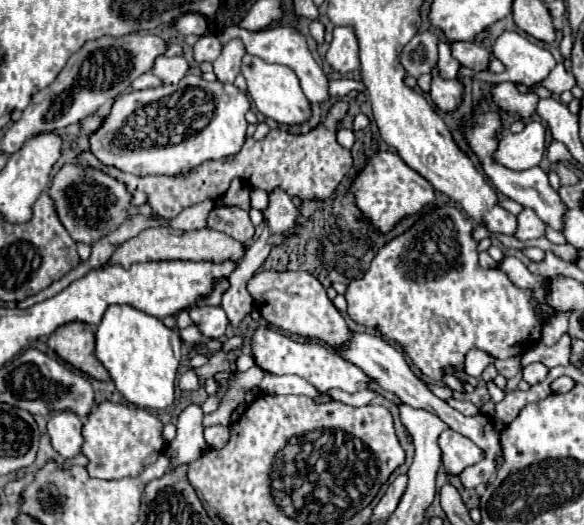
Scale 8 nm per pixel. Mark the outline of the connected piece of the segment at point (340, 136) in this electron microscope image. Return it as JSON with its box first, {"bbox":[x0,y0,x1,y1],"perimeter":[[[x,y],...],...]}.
{"bbox":[336,128,356,149],"perimeter":[[[346,128],[337,131],[336,139],[340,145],[348,149],[351,149],[356,141],[354,131]]]}

